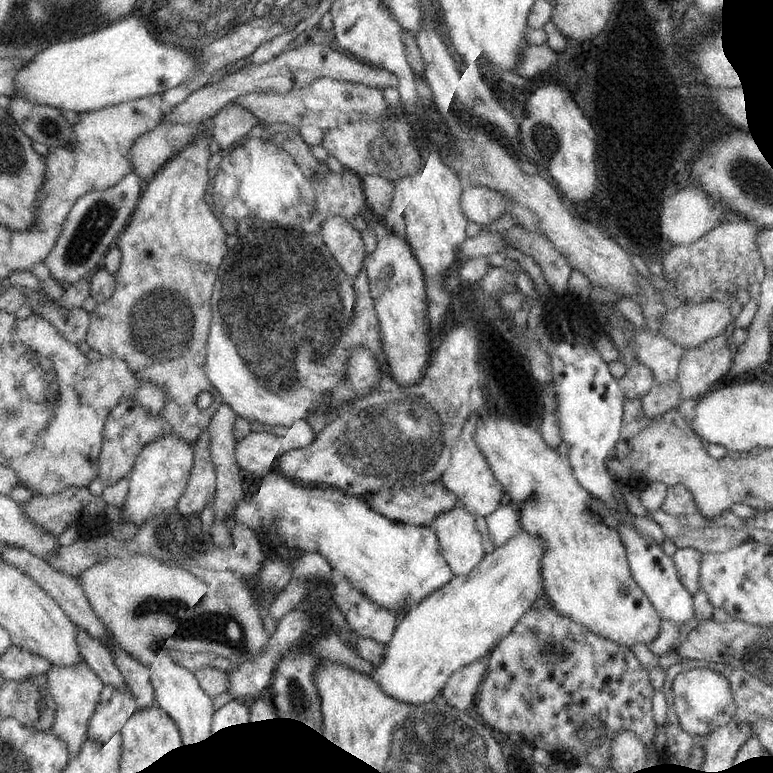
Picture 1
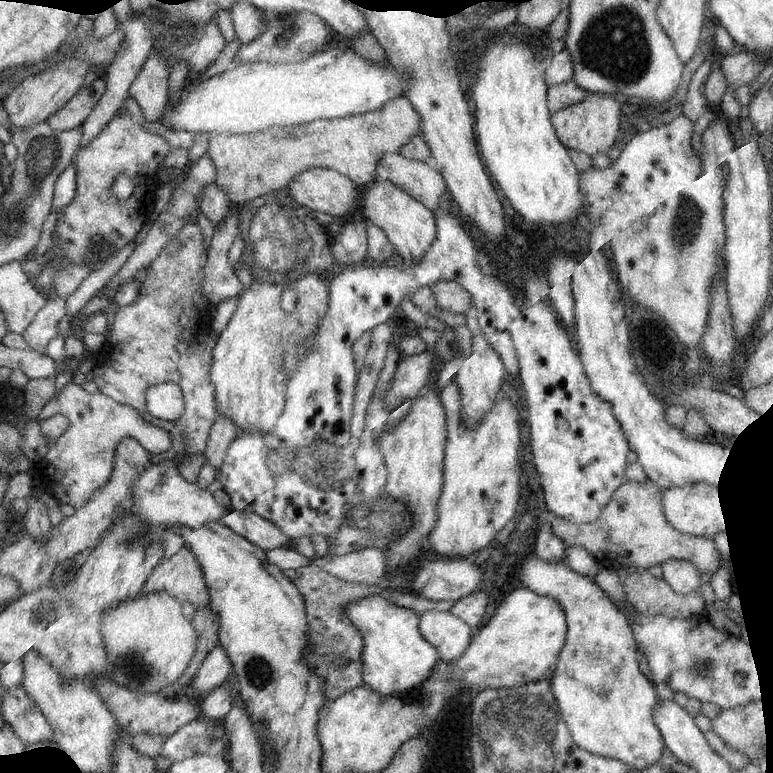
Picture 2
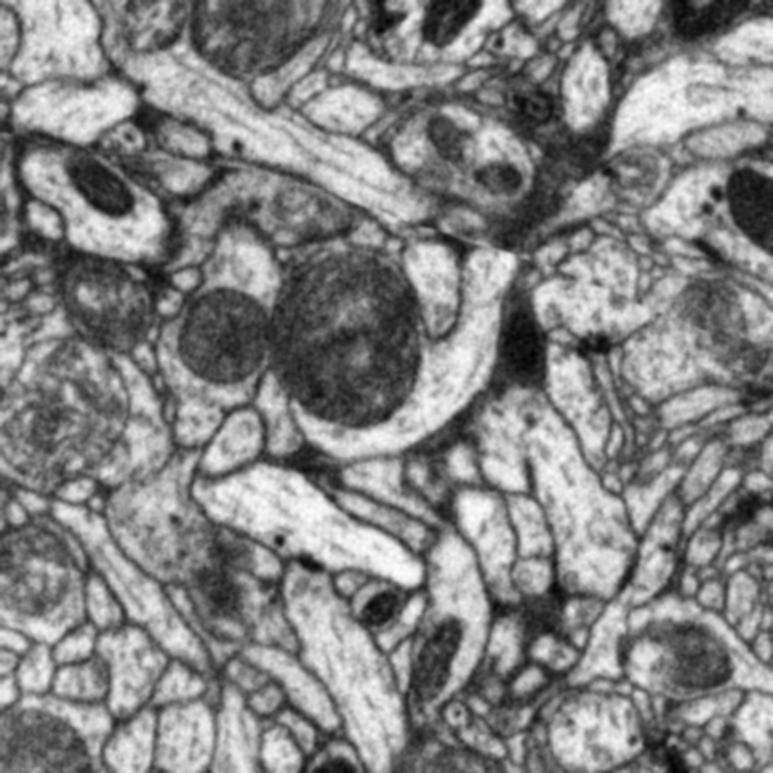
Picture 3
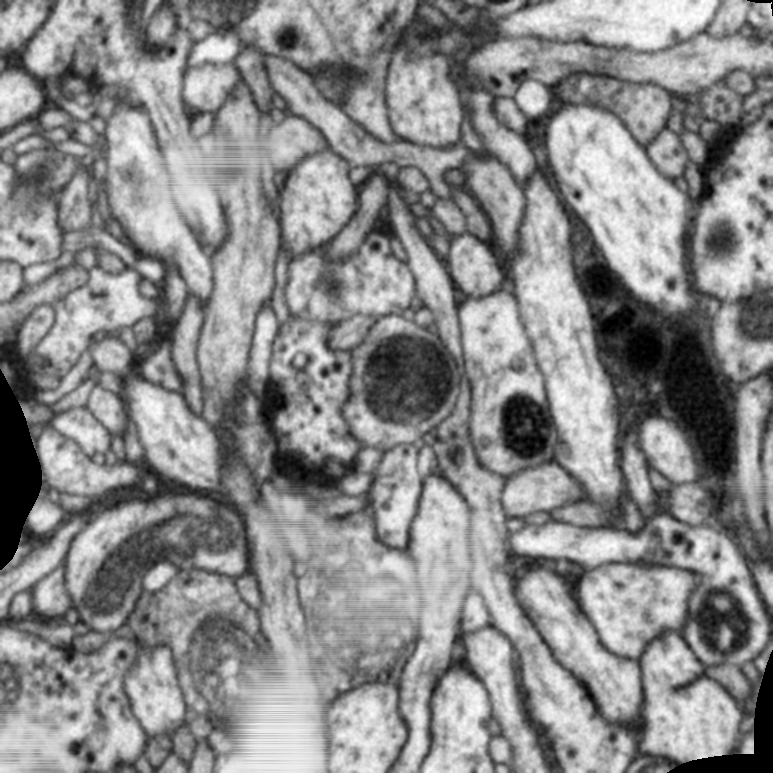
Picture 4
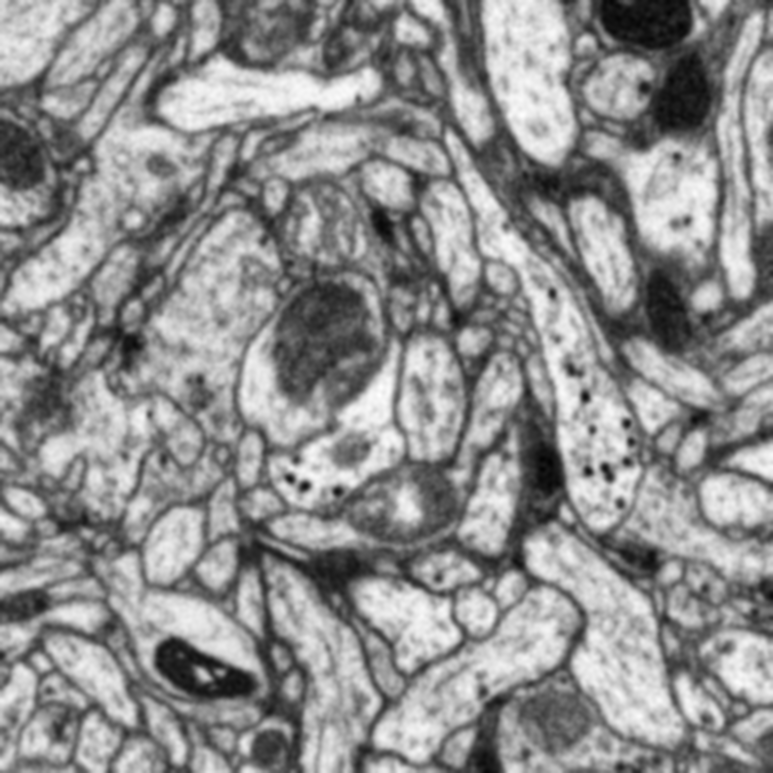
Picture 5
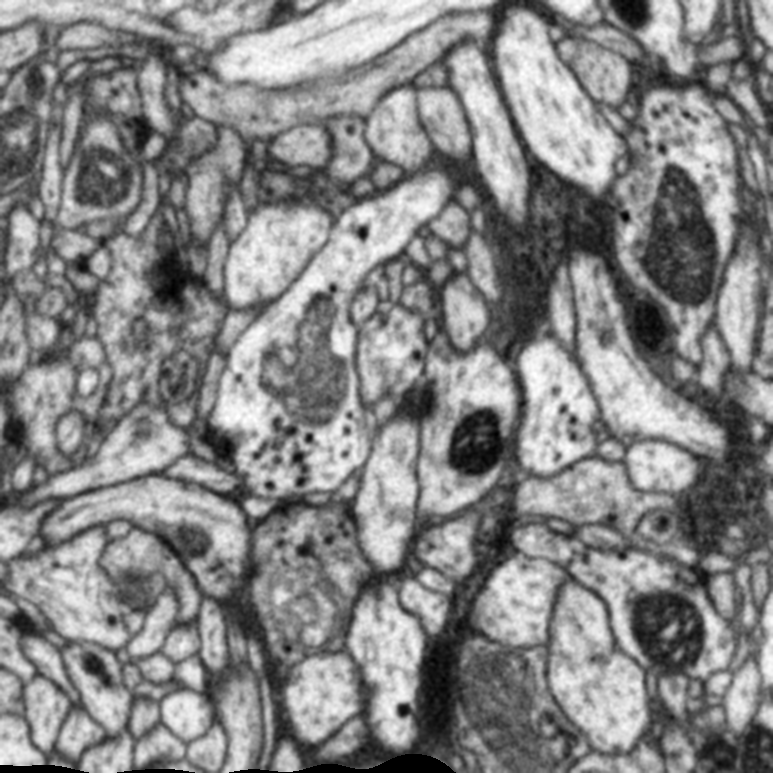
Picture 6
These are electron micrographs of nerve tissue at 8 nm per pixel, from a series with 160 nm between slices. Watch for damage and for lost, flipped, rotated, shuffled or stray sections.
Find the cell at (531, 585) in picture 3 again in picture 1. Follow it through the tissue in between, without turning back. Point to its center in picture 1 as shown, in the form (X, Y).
(503, 523)

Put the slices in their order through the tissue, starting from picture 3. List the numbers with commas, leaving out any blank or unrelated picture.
3, 1, 5, 2, 6, 4

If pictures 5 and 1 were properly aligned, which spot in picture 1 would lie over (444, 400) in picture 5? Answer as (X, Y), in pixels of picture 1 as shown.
(414, 331)

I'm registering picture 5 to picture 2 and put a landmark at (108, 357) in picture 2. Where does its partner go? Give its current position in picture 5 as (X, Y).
(134, 351)

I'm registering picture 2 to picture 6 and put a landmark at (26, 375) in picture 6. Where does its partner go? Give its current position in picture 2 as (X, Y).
(42, 415)

